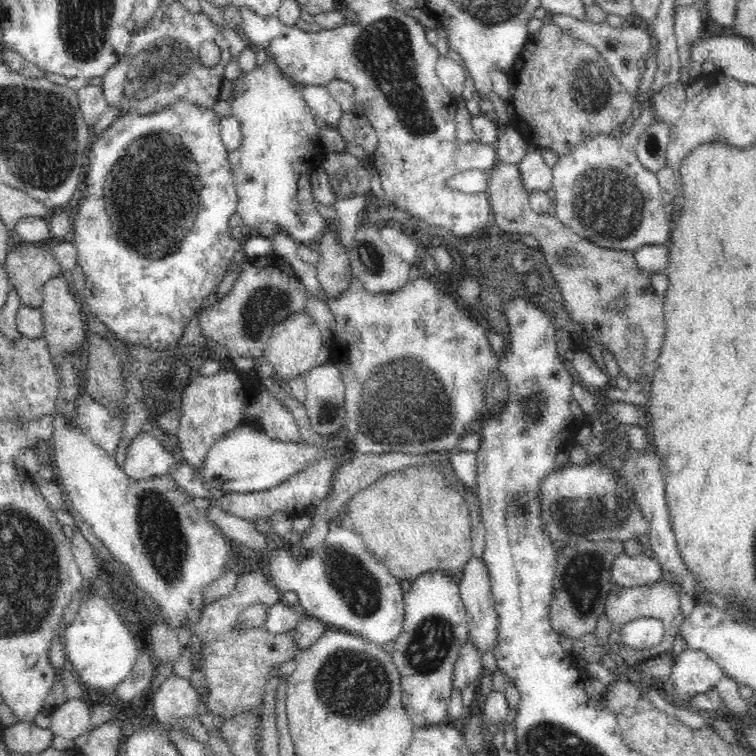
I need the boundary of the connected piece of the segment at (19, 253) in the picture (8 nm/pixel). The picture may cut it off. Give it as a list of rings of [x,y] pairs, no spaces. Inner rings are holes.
[[[49,241],[41,246],[22,243],[6,256],[4,269],[9,283],[16,287],[22,305],[39,309],[44,302],[42,294],[44,284],[62,274],[51,243],[52,241]]]

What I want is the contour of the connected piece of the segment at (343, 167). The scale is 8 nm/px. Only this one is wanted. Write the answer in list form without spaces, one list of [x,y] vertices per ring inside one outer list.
[[[327,151],[321,168],[329,175],[329,180],[338,200],[362,196],[371,190],[369,174],[364,162],[352,154]]]

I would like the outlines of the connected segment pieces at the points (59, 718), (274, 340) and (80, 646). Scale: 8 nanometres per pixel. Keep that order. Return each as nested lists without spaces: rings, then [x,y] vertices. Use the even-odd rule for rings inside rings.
[[[84,699],[66,700],[51,711],[49,730],[56,737],[80,742],[90,731],[91,708]]]
[[[298,312],[284,318],[283,322],[274,325],[271,337],[265,346],[263,360],[270,362],[275,369],[275,378],[281,383],[289,378],[305,375],[311,368],[318,364],[320,351],[324,348],[320,327],[310,317],[310,314]]]
[[[92,589],[84,597],[71,624],[66,626],[64,638],[66,655],[80,677],[79,681],[93,691],[106,691],[126,681],[144,644],[142,634],[130,629],[108,600]]]

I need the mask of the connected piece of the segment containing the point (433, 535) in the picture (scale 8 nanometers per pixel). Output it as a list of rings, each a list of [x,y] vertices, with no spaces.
[[[408,466],[402,470],[382,474],[368,488],[352,496],[344,508],[345,516],[351,518],[354,530],[364,539],[366,549],[388,567],[390,573],[399,581],[406,579],[412,582],[420,574],[431,570],[457,576],[472,556],[470,508],[459,489],[447,482],[437,467]]]

